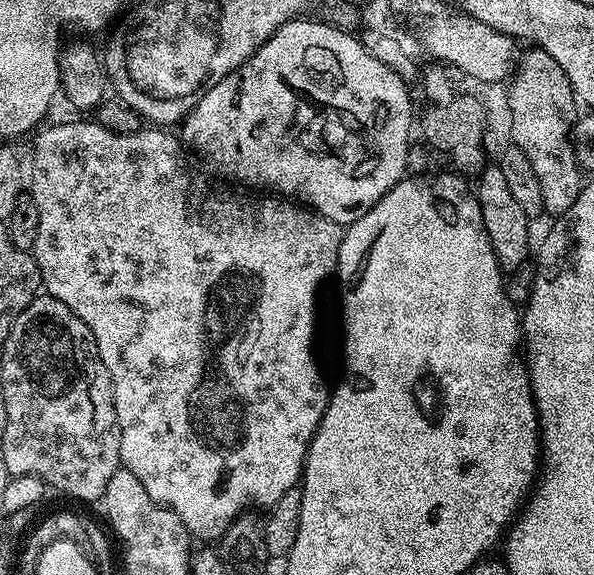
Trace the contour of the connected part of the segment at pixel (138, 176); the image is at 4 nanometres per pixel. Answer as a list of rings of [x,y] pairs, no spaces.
[[[89,121],[58,123],[41,131],[37,132],[38,140],[34,143],[34,160],[28,163],[28,192],[39,214],[32,254],[40,269],[42,287],[54,299],[68,305],[92,329],[98,356],[104,361],[104,369],[108,369],[114,386],[121,466],[136,473],[148,494],[174,506],[172,513],[181,516],[191,536],[214,539],[231,530],[234,519],[247,509],[269,509],[284,493],[299,486],[306,465],[306,448],[330,400],[331,388],[328,383],[326,387],[322,367],[314,356],[314,334],[318,331],[318,290],[338,270],[343,224],[273,193],[241,195],[238,191],[213,187],[200,172],[190,171],[182,160],[184,147],[179,136],[169,135],[166,129],[120,133]]]

